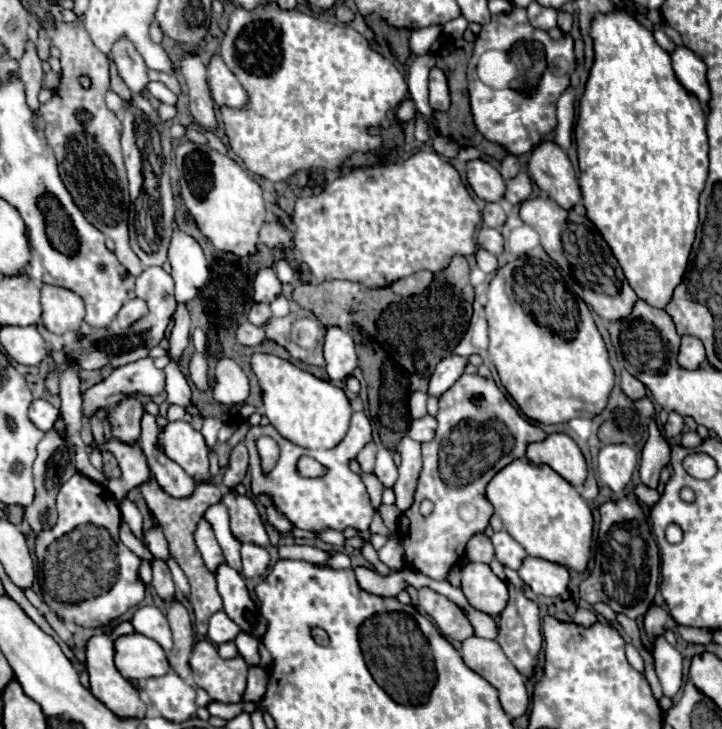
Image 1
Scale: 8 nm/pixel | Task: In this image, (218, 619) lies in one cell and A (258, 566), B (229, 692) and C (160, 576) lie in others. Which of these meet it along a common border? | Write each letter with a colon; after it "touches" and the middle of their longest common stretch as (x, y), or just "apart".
A: apart
B: touches (210, 641)
C: apart

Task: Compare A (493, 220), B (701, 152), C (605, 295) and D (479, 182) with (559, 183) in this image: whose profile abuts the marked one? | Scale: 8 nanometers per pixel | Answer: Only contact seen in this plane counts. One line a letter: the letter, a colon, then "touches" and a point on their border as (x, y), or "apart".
A: apart
B: touches (579, 188)
C: touches (559, 204)
D: apart

